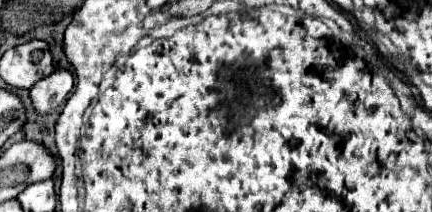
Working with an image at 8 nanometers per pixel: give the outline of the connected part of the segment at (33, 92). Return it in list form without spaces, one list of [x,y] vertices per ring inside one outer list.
[[[55,71],[49,77],[41,79],[29,89],[29,99],[37,115],[45,115],[53,109],[57,109],[69,91],[73,89],[73,75],[69,71]]]

